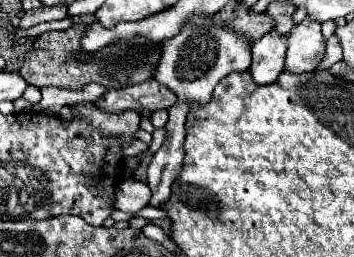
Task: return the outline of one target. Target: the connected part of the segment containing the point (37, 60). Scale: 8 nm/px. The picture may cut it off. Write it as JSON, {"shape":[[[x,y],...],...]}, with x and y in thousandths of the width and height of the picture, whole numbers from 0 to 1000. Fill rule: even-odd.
{"shape":[[[206,93],[195,117],[167,117],[167,125],[127,125],[116,132],[71,249],[59,257],[54,288],[93,335],[121,342],[121,335],[161,335],[161,342],[234,342],[251,319],[274,319],[297,335],[302,350],[314,342],[353,342],[370,327],[393,327],[404,311],[421,311],[438,280],[438,249],[449,241],[449,179],[427,171],[421,156],[404,148],[376,148],[376,156],[336,156],[319,163],[314,179],[268,202],[263,233],[251,241],[218,241],[201,226],[212,202],[223,202],[223,148],[234,140],[240,93]]]}

